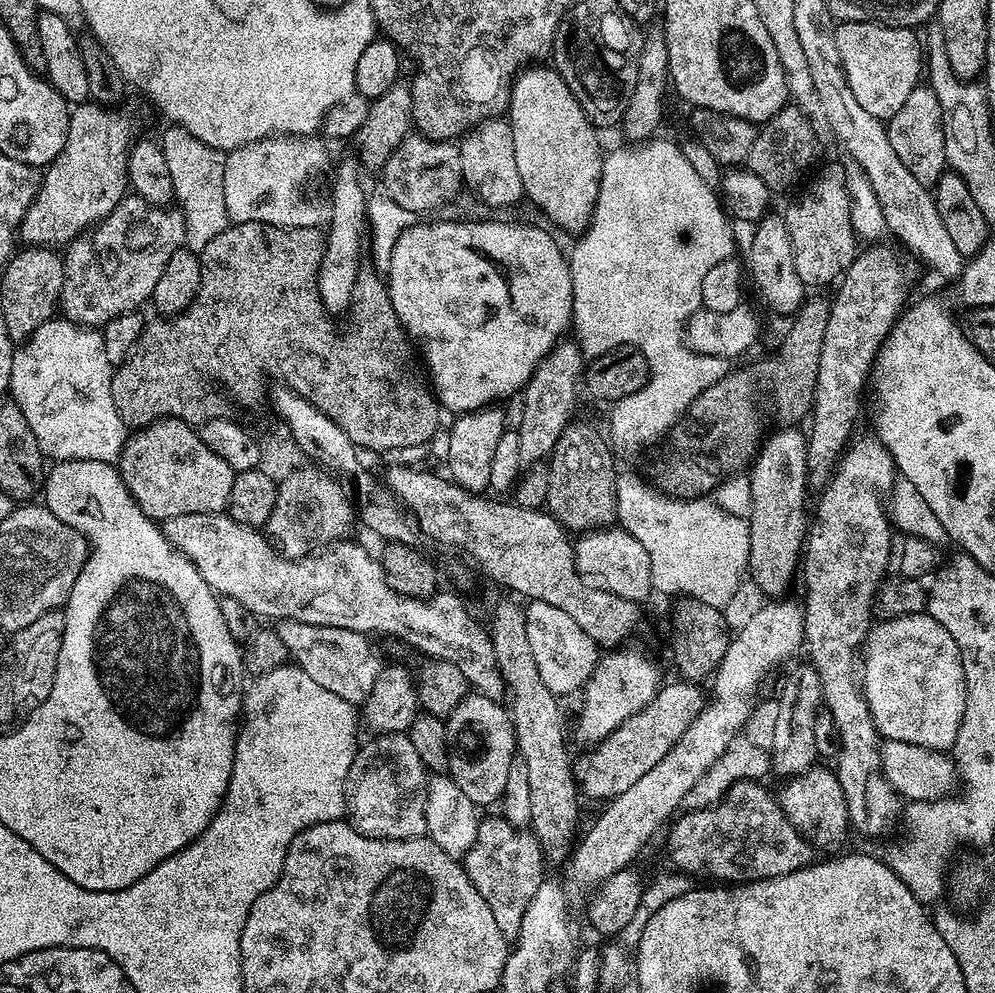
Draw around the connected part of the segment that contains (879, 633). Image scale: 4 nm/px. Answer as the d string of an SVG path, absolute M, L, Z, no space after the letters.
M927 611L911 612L881 621L881 624L876 622L869 627L862 645L862 667L858 672L858 683L864 700L868 703L877 733L884 740L910 742L914 746L931 748L934 752L947 753L956 745L966 706L966 682L960 651L954 638L950 638L948 631L933 616L929 616Z

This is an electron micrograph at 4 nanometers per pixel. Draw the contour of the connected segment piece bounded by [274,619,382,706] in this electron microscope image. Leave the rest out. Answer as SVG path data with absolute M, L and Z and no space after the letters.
M281 619L274 629L288 647L289 657L294 661L295 667L310 674L310 678L314 678L314 682L318 682L322 690L338 694L338 698L342 698L347 704L363 705L382 671L382 663L376 657L375 650L368 645L369 637L365 633L351 632L329 624L307 624L286 619Z

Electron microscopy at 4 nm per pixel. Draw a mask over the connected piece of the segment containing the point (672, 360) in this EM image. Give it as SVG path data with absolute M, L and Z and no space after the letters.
M652 138L647 142L637 143L632 148L616 148L612 153L603 157L604 165L600 171L600 189L596 205L592 211L592 221L584 229L580 240L573 246L572 252L568 256L568 269L572 275L572 323L571 331L574 333L574 339L580 346L580 353L586 358L600 356L604 352L609 352L612 348L637 348L646 358L648 363L648 380L634 394L626 398L615 401L612 408L612 436L610 435L610 444L617 453L625 452L632 456L639 450L643 444L652 444L660 435L665 435L666 430L671 429L672 425L687 413L692 407L694 398L702 394L708 386L714 386L714 382L722 378L730 371L730 364L727 359L714 356L703 356L698 354L692 348L689 348L684 339L684 326L691 316L701 307L702 302L702 278L706 278L706 273L713 267L718 266L718 262L729 259L732 252L732 227L733 221L730 219L721 197L717 192L706 186L702 182L701 176L690 166L690 163L683 157L681 145L675 140L660 140L661 138Z

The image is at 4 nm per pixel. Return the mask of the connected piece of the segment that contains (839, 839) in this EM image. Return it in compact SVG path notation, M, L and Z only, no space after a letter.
M813 766L802 774L787 777L781 783L784 785L778 791L778 799L788 821L799 830L813 849L820 851L821 848L824 854L836 854L843 849L840 847L848 836L848 828L850 829L848 807L835 771L831 767L820 767Z

